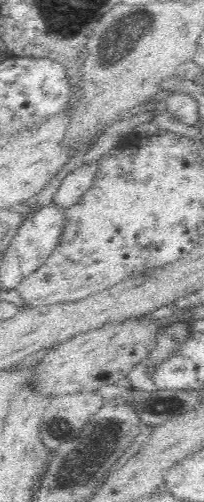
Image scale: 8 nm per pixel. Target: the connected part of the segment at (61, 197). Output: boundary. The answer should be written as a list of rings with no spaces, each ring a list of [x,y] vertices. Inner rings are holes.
[[[95,161],[95,163],[89,163],[89,165],[81,165],[73,173],[69,173],[61,181],[59,191],[57,191],[55,199],[53,199],[53,203],[61,205],[61,207],[75,205],[81,199],[81,195],[93,185],[93,179],[99,167],[99,161]]]

